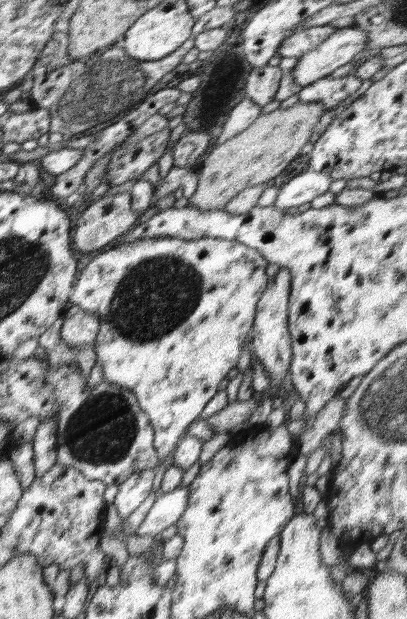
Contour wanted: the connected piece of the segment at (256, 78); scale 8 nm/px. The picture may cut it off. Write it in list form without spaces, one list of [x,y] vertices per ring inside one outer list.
[[[276,62],[252,68],[245,79],[245,96],[261,108],[274,101],[282,73]]]

